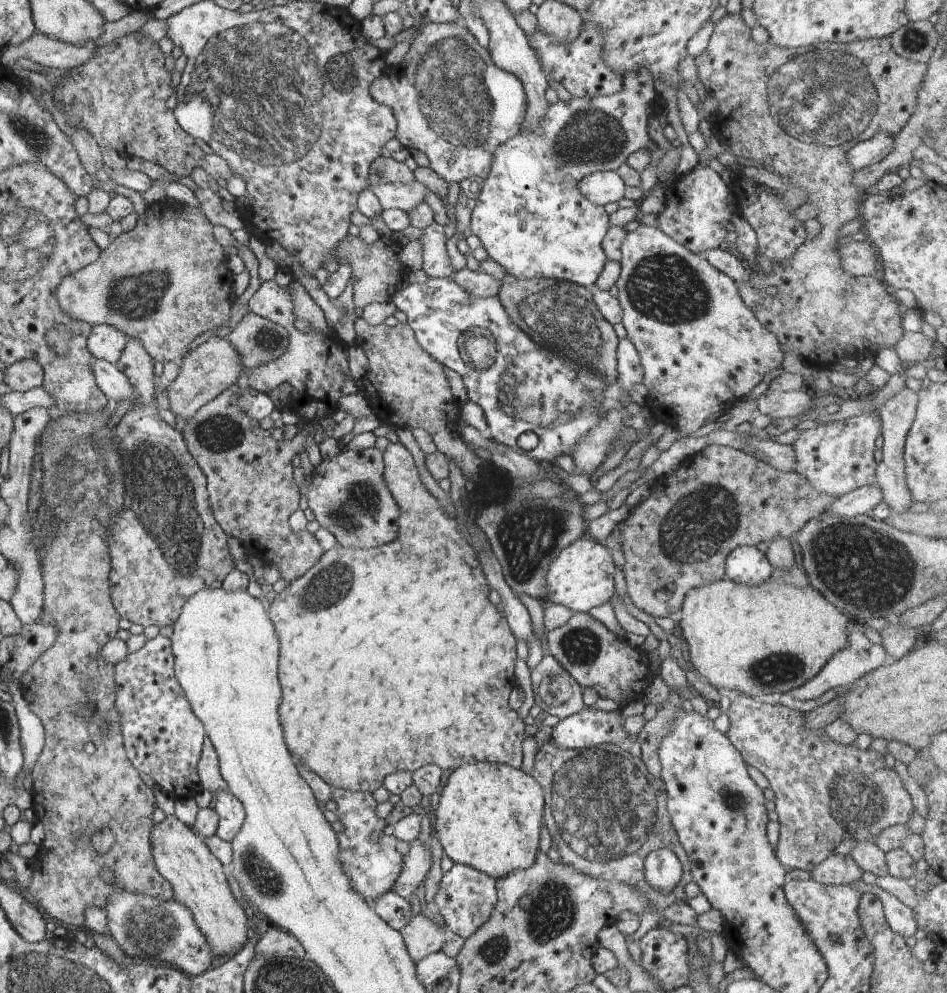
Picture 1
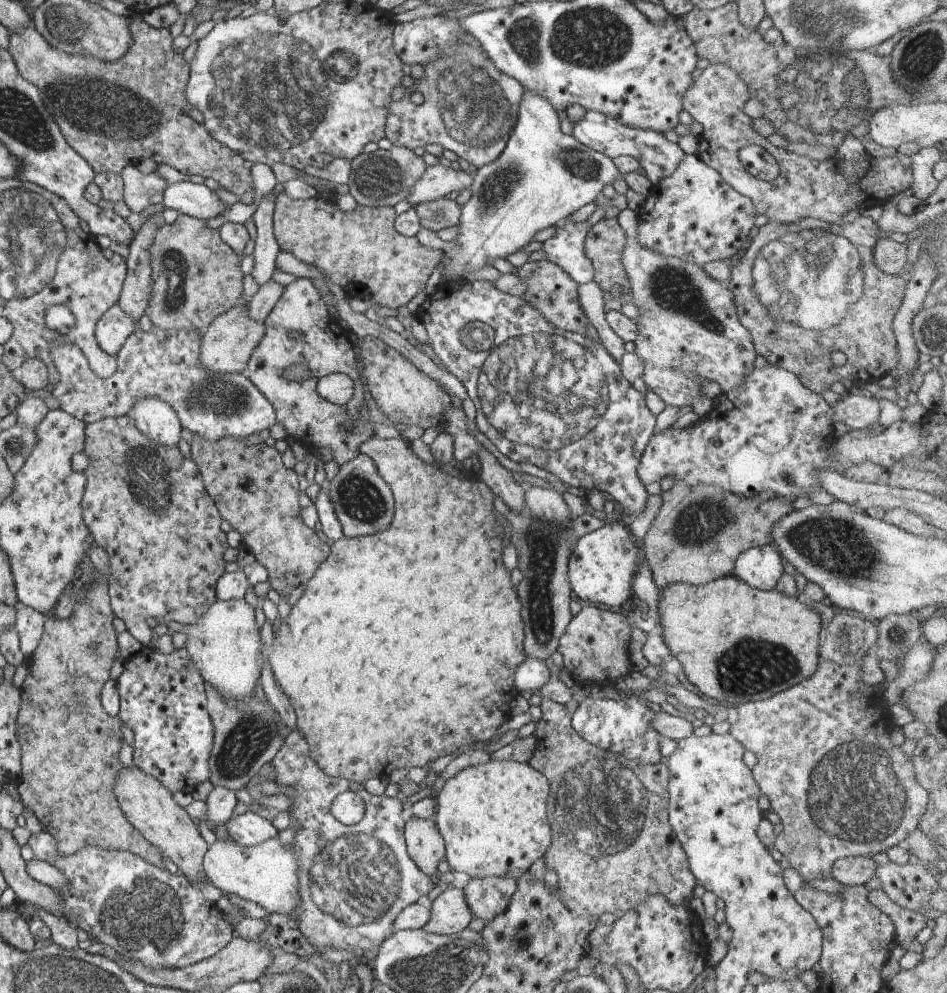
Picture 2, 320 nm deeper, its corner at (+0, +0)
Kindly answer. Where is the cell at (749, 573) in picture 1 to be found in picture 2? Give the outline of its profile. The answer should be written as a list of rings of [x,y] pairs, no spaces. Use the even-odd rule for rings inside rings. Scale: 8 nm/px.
[[[765,545],[742,552],[736,560],[733,576],[754,589],[770,591],[775,589],[783,573],[782,558],[772,546]]]

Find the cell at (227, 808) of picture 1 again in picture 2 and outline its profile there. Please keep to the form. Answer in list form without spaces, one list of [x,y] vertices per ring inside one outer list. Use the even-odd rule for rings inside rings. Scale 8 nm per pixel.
[[[252,812],[233,815],[225,826],[231,840],[246,847],[257,846],[279,835],[272,822]]]

